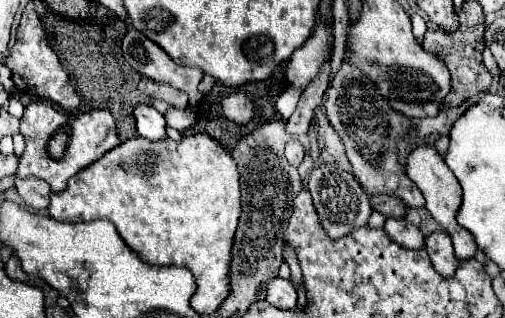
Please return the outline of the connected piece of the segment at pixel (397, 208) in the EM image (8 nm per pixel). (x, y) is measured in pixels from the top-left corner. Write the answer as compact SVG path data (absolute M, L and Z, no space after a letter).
M379 194L371 198L371 206L375 210L379 210L381 214L385 214L387 218L405 218L407 214L407 204L395 196L387 196L387 194Z

